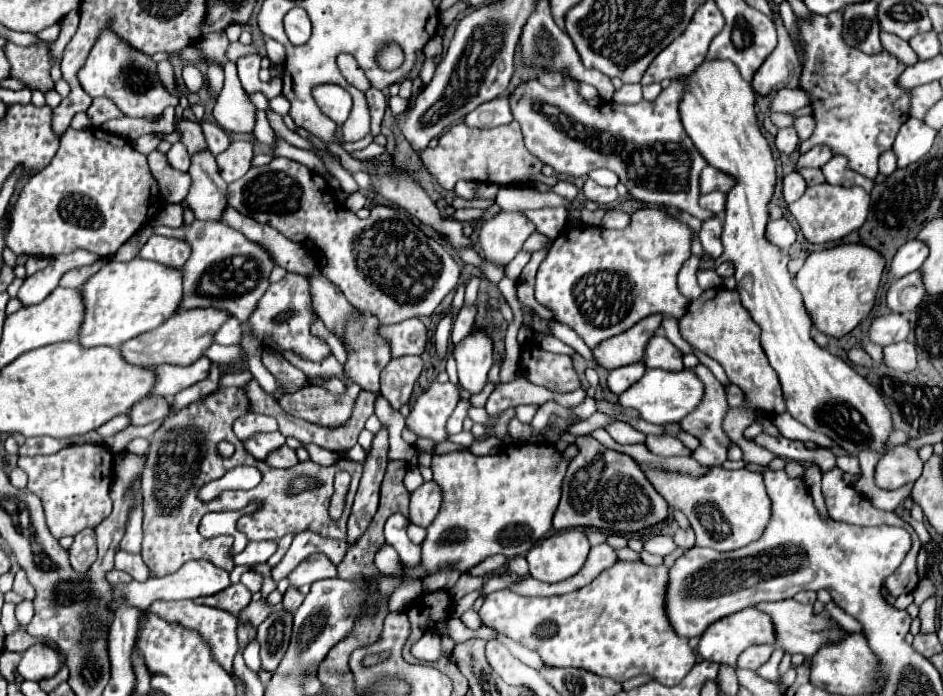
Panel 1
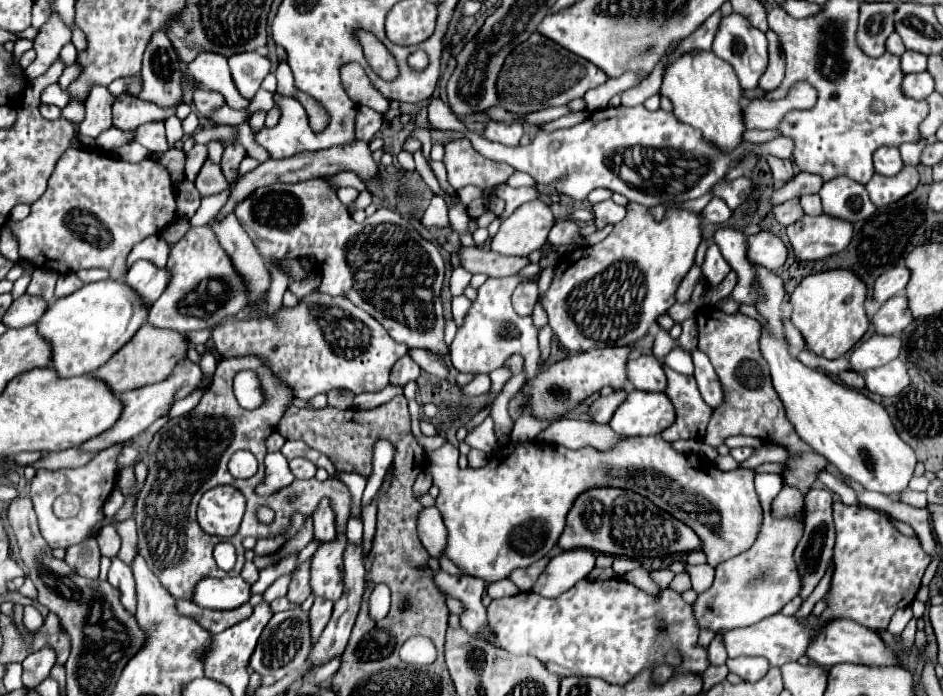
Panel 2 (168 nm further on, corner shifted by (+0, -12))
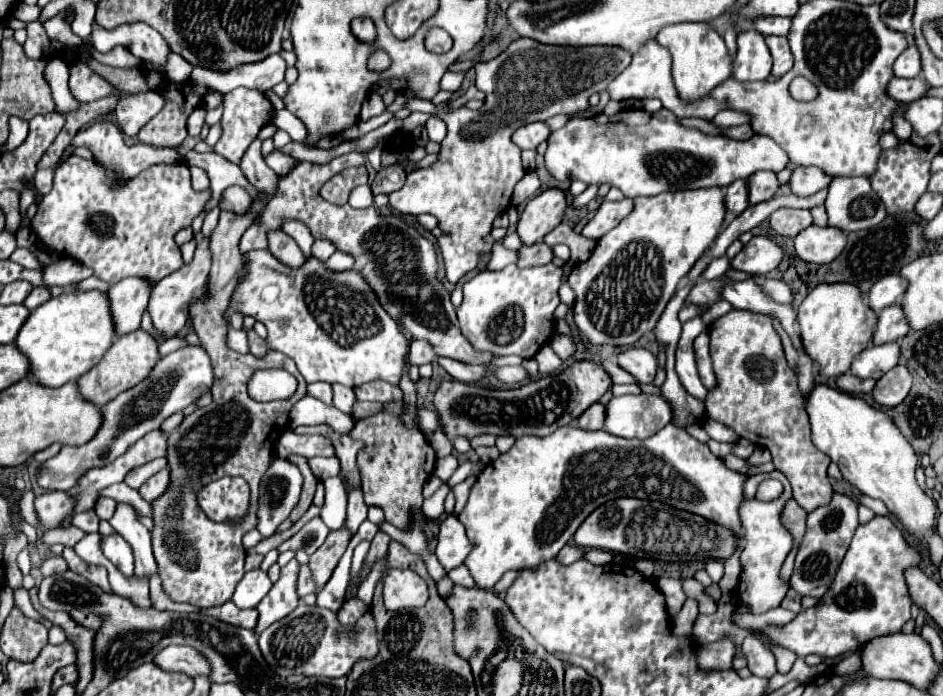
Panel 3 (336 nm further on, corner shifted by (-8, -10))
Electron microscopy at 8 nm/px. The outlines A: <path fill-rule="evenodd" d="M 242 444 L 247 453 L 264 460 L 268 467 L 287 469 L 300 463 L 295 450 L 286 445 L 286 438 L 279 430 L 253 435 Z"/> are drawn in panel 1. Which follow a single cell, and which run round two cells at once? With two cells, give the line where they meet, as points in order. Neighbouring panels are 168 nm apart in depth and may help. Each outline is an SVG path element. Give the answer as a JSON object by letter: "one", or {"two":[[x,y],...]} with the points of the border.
{"A":{"two":[[285,444],[273,449],[265,459]]}}

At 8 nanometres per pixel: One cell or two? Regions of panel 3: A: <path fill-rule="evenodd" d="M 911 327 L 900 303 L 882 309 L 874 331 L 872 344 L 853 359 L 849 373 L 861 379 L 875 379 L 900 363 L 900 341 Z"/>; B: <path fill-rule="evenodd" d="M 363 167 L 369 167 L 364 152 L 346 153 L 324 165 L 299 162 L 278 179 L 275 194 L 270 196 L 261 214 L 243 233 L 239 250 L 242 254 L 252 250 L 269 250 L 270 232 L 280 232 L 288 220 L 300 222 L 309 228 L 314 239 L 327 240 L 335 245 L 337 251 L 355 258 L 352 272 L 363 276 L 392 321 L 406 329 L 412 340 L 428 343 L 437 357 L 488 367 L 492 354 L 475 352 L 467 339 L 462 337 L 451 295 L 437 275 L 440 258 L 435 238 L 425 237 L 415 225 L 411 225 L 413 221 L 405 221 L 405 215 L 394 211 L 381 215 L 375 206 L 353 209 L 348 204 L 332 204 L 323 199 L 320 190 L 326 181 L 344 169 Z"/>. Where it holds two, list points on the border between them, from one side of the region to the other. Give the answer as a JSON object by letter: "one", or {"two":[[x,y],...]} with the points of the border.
{"A":{"two":[[899,341],[892,340],[872,344]]},"B":"one"}

